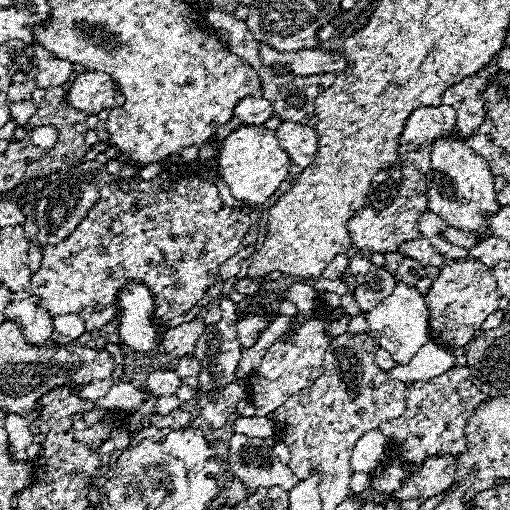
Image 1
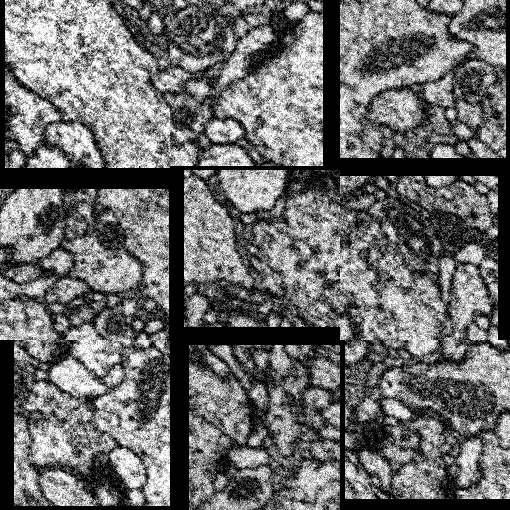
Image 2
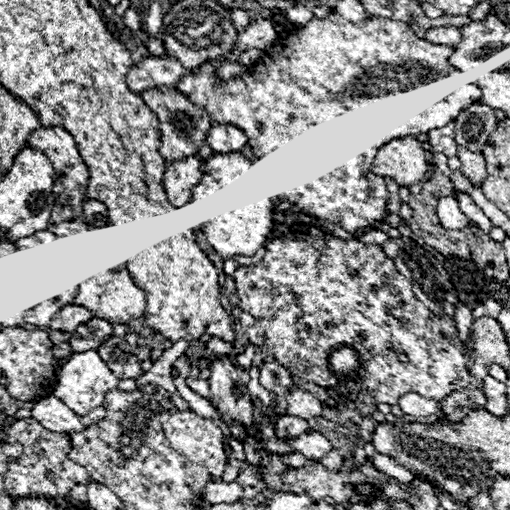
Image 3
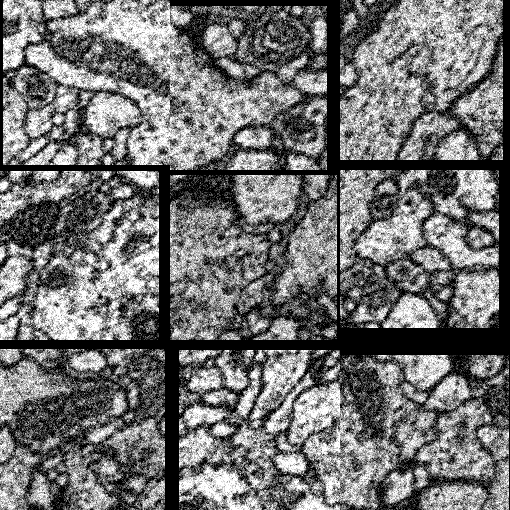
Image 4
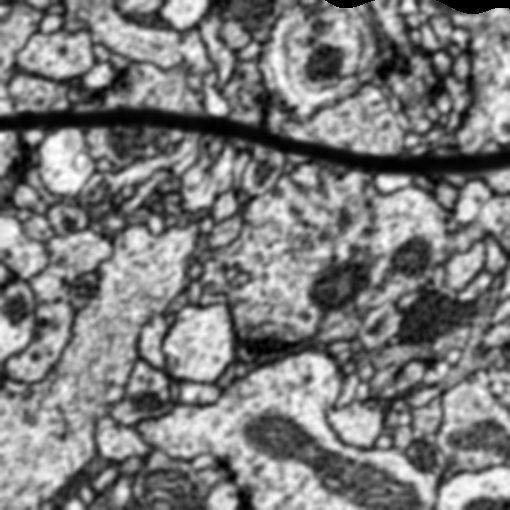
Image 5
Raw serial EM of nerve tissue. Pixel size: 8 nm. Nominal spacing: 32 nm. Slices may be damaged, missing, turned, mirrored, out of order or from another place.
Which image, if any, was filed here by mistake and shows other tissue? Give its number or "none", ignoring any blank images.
none

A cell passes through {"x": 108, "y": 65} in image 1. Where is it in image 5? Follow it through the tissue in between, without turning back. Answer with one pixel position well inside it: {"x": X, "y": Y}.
{"x": 269, "y": 429}

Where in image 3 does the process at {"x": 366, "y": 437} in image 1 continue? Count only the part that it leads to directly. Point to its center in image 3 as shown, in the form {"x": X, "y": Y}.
{"x": 104, "y": 505}

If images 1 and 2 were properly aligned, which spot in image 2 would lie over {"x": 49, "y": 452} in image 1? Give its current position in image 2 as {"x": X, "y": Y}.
{"x": 438, "y": 472}

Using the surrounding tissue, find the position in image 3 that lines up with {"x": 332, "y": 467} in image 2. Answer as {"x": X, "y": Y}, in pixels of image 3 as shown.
{"x": 305, "y": 499}

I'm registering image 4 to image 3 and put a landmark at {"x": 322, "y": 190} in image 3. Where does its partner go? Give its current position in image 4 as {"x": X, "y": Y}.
{"x": 175, "y": 152}

